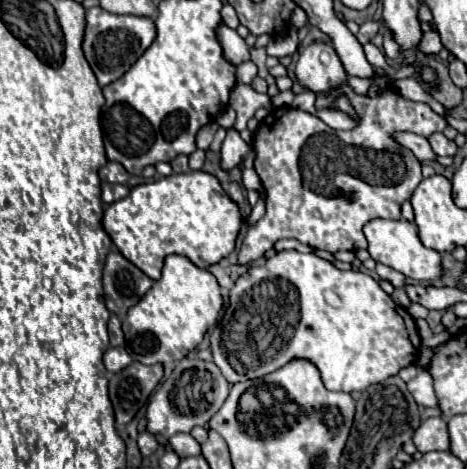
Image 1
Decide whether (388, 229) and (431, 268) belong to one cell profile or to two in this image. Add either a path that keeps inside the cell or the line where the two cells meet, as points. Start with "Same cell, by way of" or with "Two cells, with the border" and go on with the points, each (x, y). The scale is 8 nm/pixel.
Same cell, by way of (394, 241), (420, 252)

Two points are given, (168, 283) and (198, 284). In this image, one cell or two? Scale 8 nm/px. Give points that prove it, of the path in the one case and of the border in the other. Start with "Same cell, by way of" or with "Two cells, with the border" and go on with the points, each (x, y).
Same cell, by way of (189, 288)

